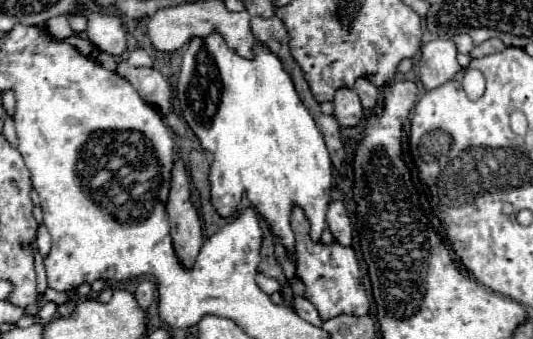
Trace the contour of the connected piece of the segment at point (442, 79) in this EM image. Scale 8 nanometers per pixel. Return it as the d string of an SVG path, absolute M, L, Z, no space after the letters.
M431 40L421 48L421 70L419 78L427 92L453 80L461 70L457 62L457 48L451 40Z

